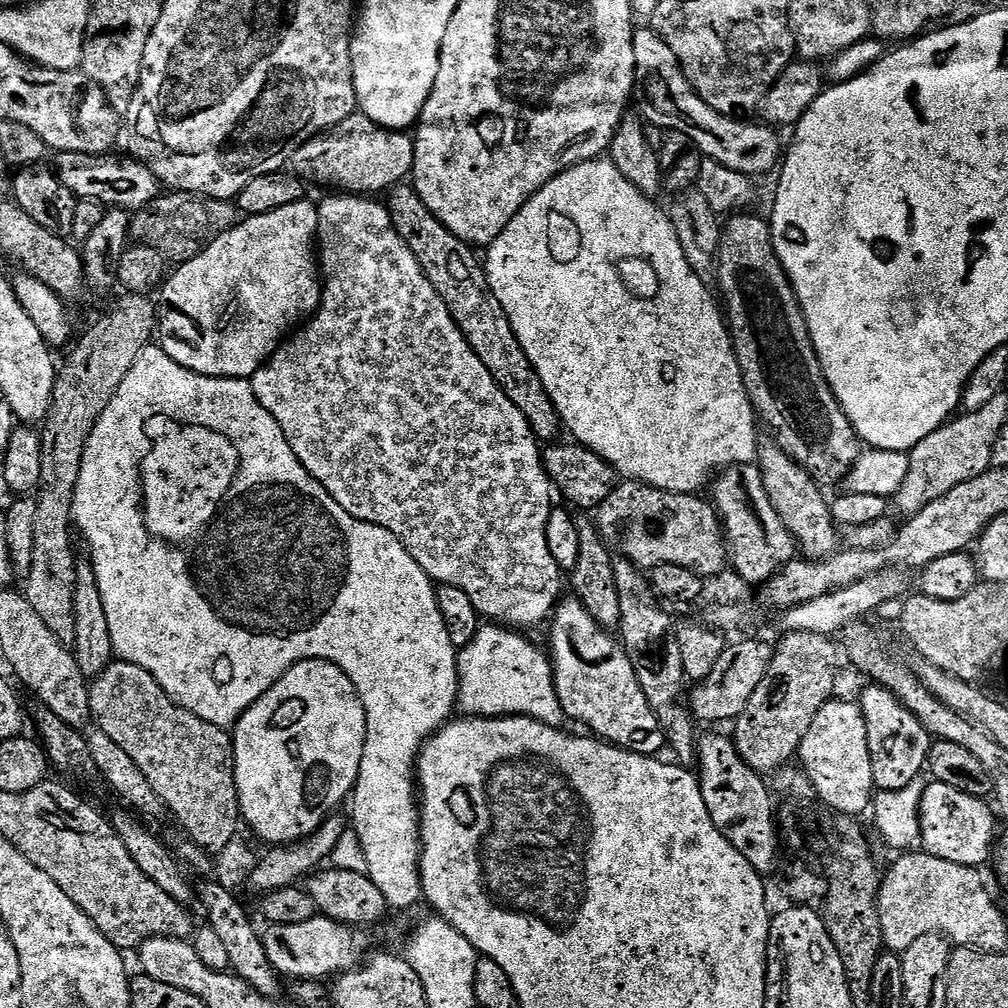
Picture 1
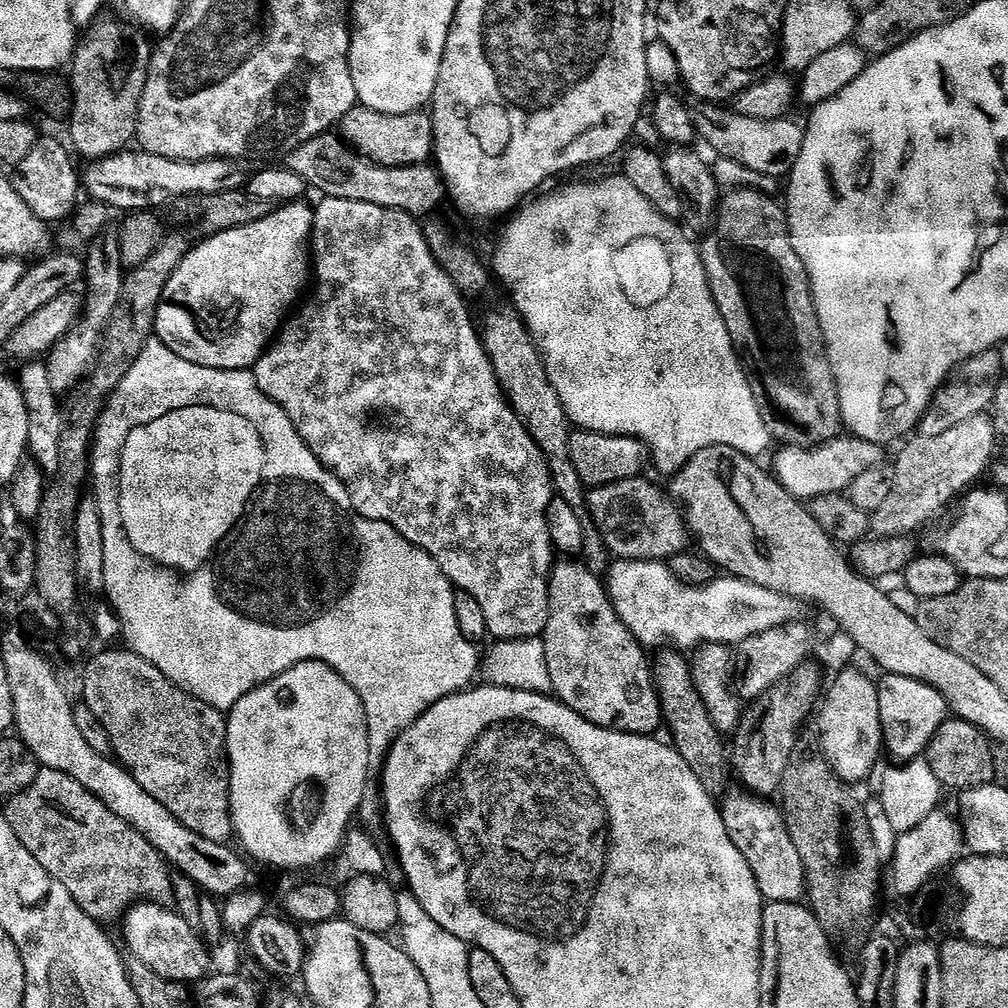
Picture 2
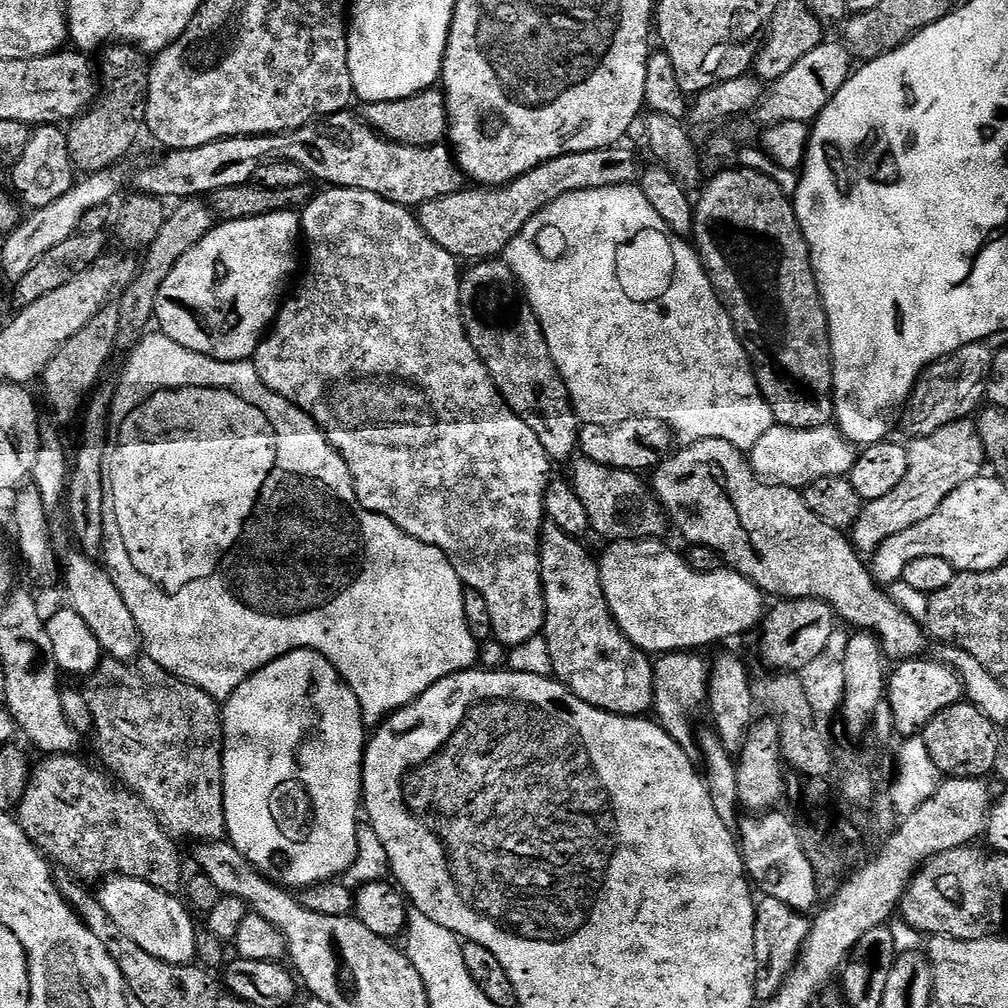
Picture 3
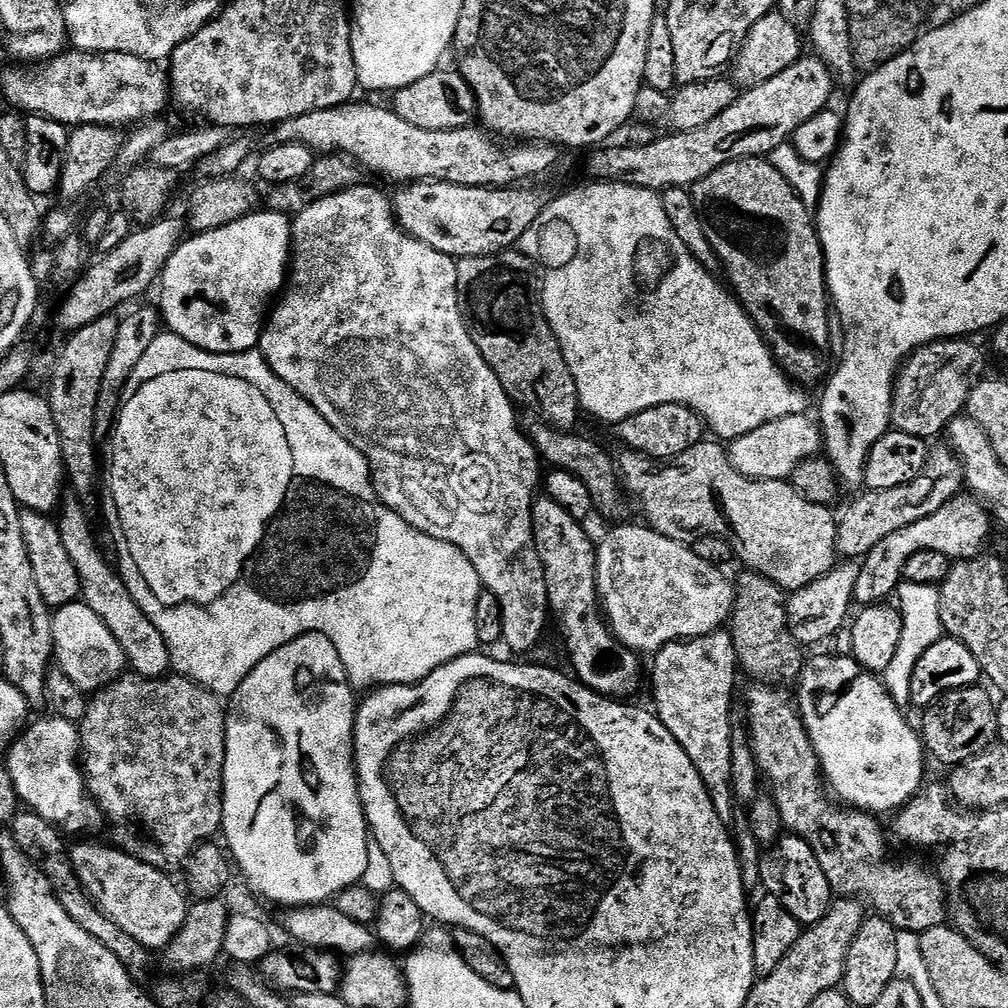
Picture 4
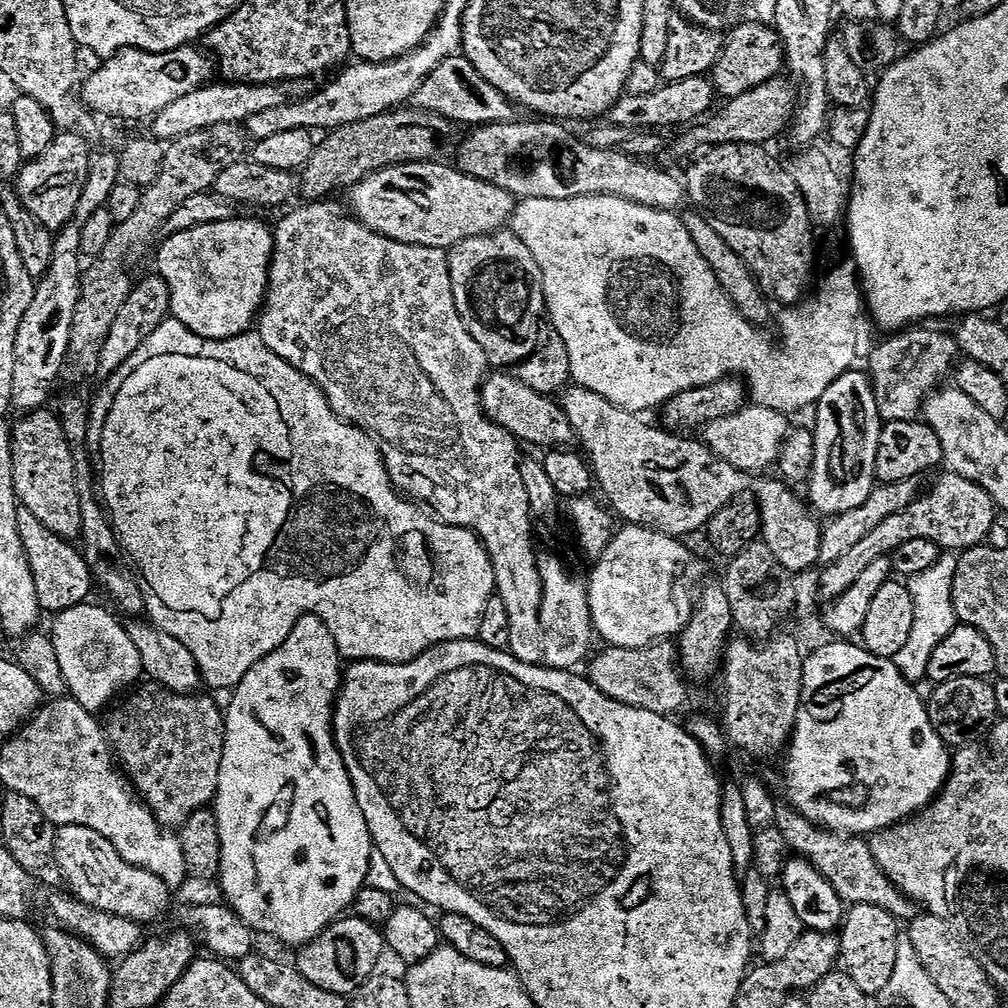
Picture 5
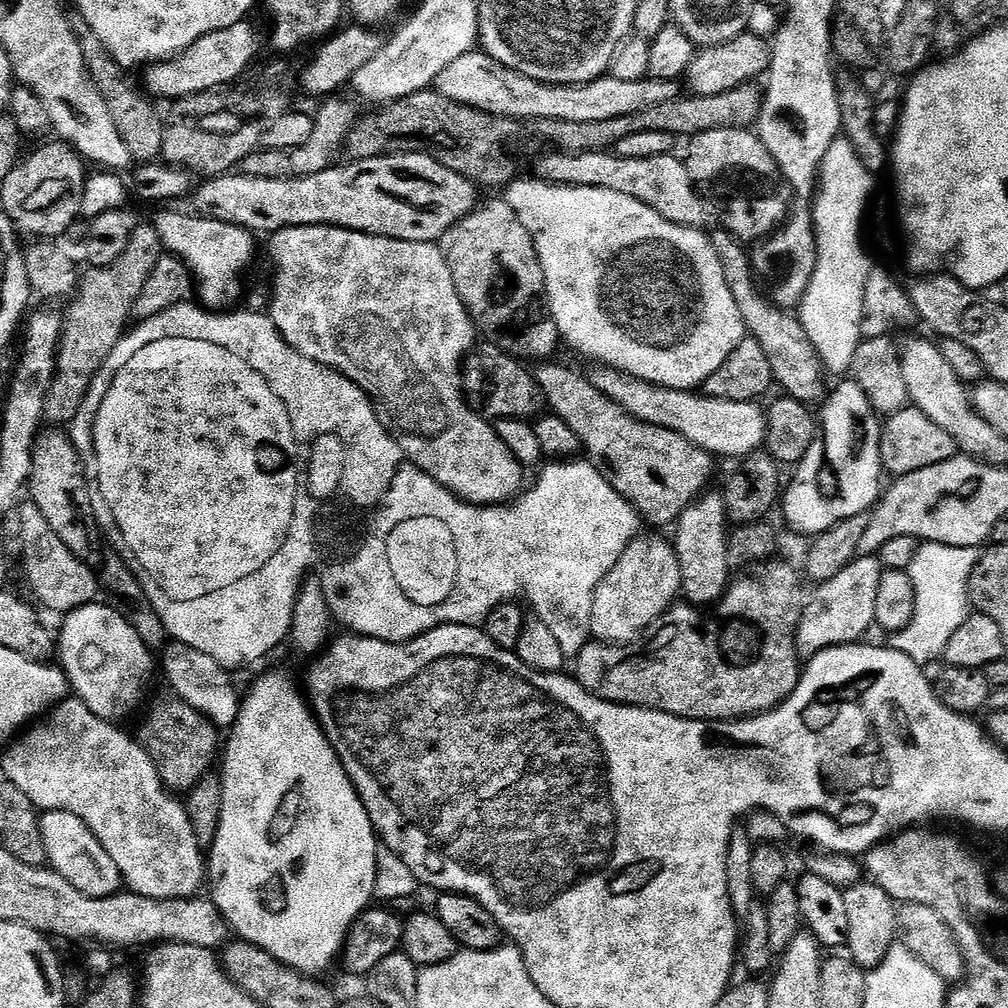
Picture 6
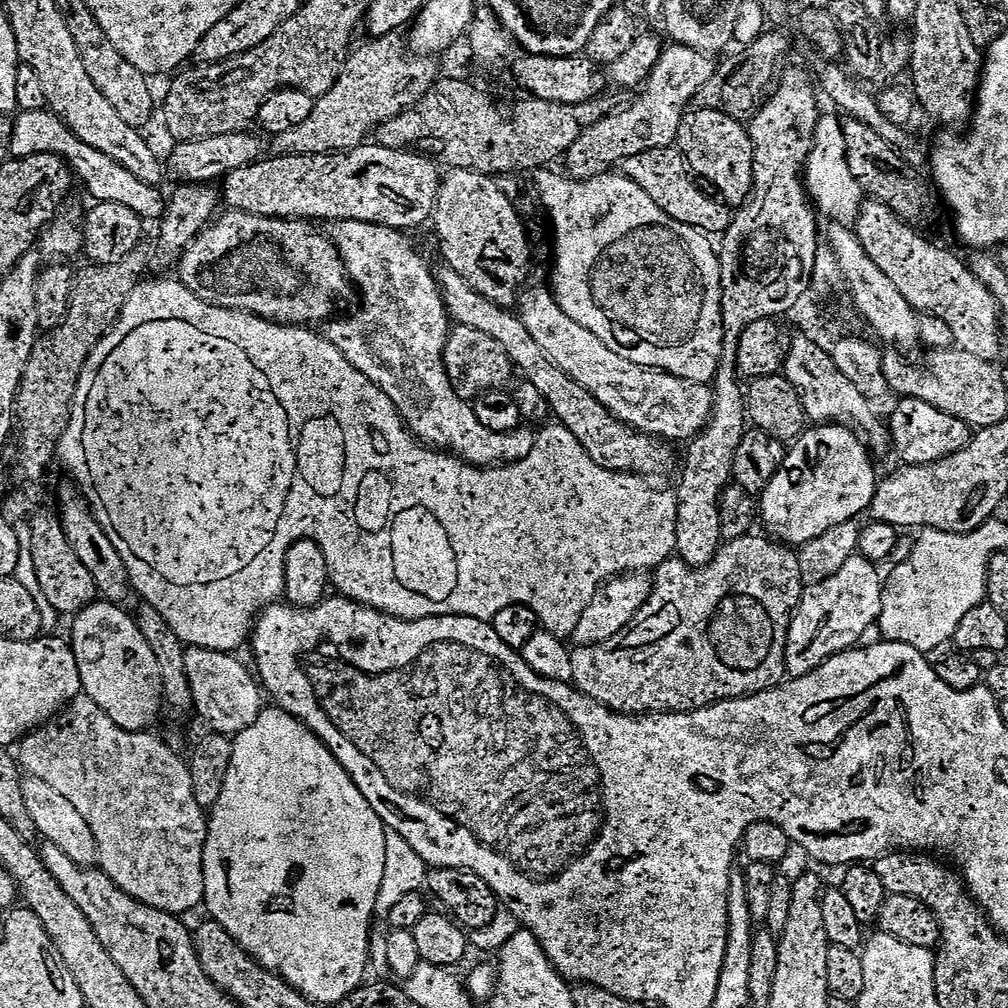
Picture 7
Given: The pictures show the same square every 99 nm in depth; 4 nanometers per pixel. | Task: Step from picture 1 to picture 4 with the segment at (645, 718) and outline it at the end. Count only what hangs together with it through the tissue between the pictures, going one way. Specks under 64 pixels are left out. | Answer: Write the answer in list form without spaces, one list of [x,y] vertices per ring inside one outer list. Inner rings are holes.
[[[547,494],[537,495],[532,501],[532,533],[546,578],[548,606],[554,620],[560,623],[575,679],[600,696],[632,698],[640,688],[641,657],[612,635],[611,627],[602,615],[596,587],[597,545],[594,540],[592,544],[584,527],[581,521],[570,518],[570,514],[566,514],[566,510]]]

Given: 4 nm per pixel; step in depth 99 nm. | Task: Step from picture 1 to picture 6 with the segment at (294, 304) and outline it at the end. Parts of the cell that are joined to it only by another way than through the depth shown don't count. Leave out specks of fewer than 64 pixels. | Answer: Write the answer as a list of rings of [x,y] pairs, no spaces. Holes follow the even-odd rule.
[[[160,212],[154,219],[165,253],[179,256],[188,266],[195,291],[200,291],[199,303],[209,310],[228,310],[240,300],[244,292],[244,271],[256,256],[257,237],[248,229],[222,222],[207,220],[204,216],[184,212]]]

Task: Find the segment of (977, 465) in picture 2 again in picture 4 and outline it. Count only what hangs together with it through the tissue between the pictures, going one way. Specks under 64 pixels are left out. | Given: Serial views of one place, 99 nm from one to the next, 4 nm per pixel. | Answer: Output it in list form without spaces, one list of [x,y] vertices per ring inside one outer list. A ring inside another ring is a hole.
[[[933,447],[928,454],[924,469],[910,482],[906,482],[902,490],[865,491],[844,513],[839,513],[836,521],[836,554],[844,560],[860,560],[867,556],[882,538],[890,538],[898,530],[906,526],[914,526],[914,522],[922,522],[930,514],[942,510],[946,502],[961,495],[965,487],[964,474],[960,461],[956,459],[951,447]]]

